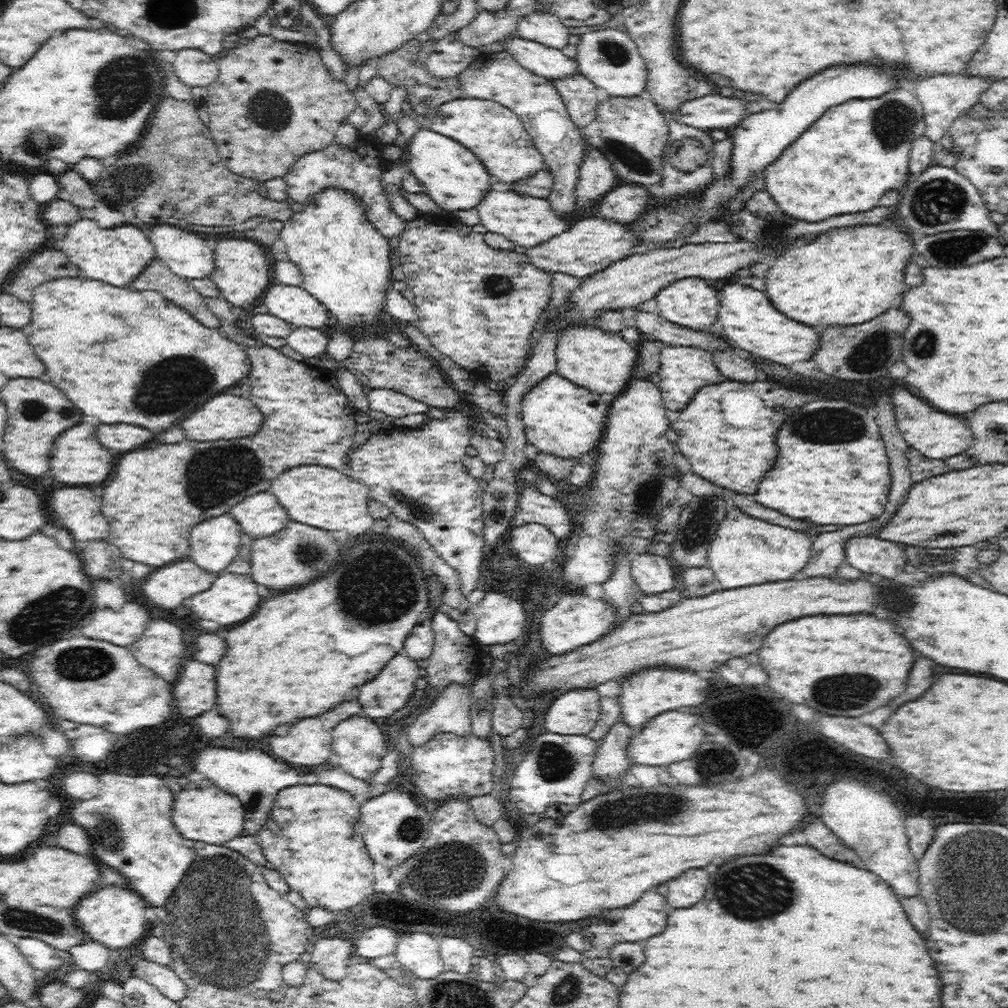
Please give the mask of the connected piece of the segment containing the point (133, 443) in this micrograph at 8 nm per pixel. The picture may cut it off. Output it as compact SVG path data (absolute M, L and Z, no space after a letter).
M120 424L120 426L98 426L96 428L98 440L106 448L114 448L120 452L134 450L136 446L144 444L146 440L152 438L152 432L140 426L130 426L130 424Z

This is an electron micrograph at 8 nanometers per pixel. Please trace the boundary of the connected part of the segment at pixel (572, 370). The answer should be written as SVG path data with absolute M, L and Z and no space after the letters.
M570 325L559 336L556 347L556 372L574 384L592 393L606 392L617 396L624 392L633 376L630 370L638 355L638 347L632 347L620 333L613 333L588 325Z

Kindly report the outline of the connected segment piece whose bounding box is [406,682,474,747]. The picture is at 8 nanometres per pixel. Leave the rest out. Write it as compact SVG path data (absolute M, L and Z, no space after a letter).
M450 682L442 692L433 700L430 707L417 716L416 720L407 728L408 742L414 747L420 747L440 733L452 733L458 736L472 733L470 727L470 705L474 703L472 689L468 690L463 684Z

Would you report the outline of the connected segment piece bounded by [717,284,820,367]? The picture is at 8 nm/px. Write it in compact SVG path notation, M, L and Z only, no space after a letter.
M725 284L721 290L722 292L718 292L722 294L722 300L719 300L720 312L717 318L722 324L724 336L736 342L736 346L748 348L748 352L786 367L798 360L808 360L818 348L820 334L806 324L784 318L784 314L780 314L770 304L765 292L758 292L742 284Z

